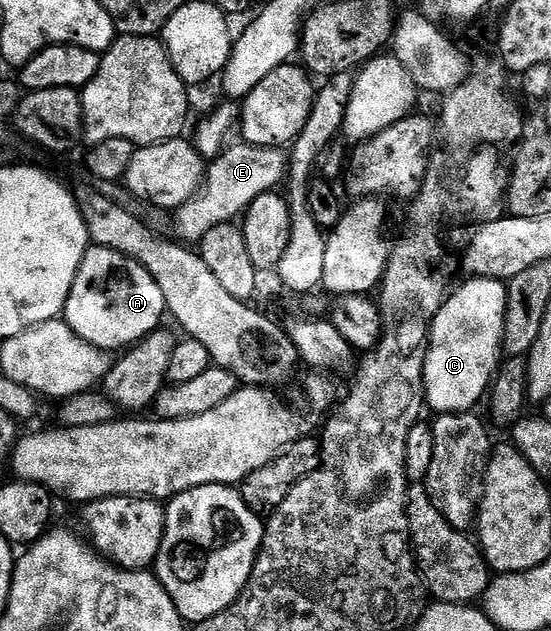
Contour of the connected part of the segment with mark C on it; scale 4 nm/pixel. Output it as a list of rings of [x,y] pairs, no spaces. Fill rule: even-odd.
[[[476,276],[470,277],[469,282],[465,282],[461,287],[454,289],[448,295],[443,303],[441,310],[434,316],[432,326],[429,328],[429,350],[426,352],[425,362],[425,396],[428,405],[434,406],[437,412],[457,412],[453,410],[469,410],[481,397],[486,397],[487,391],[490,389],[491,383],[494,381],[495,375],[498,373],[499,367],[503,362],[503,347],[505,344],[505,318],[509,315],[509,302],[511,299],[511,290],[505,286],[506,283],[499,278],[479,278]]]

